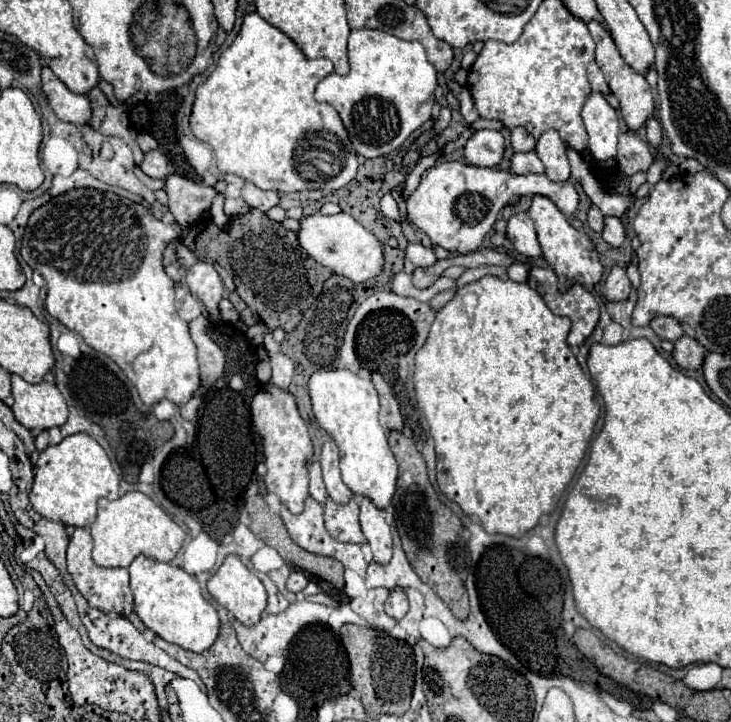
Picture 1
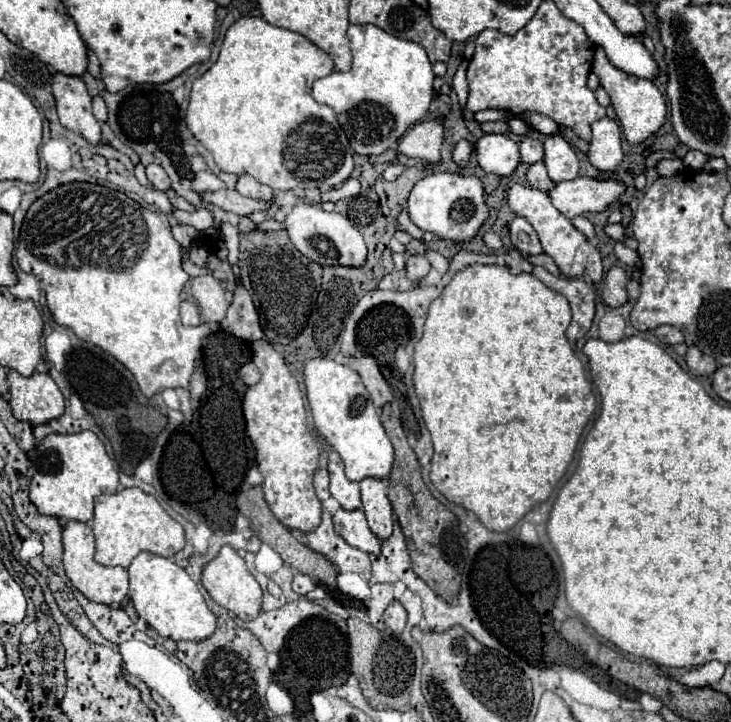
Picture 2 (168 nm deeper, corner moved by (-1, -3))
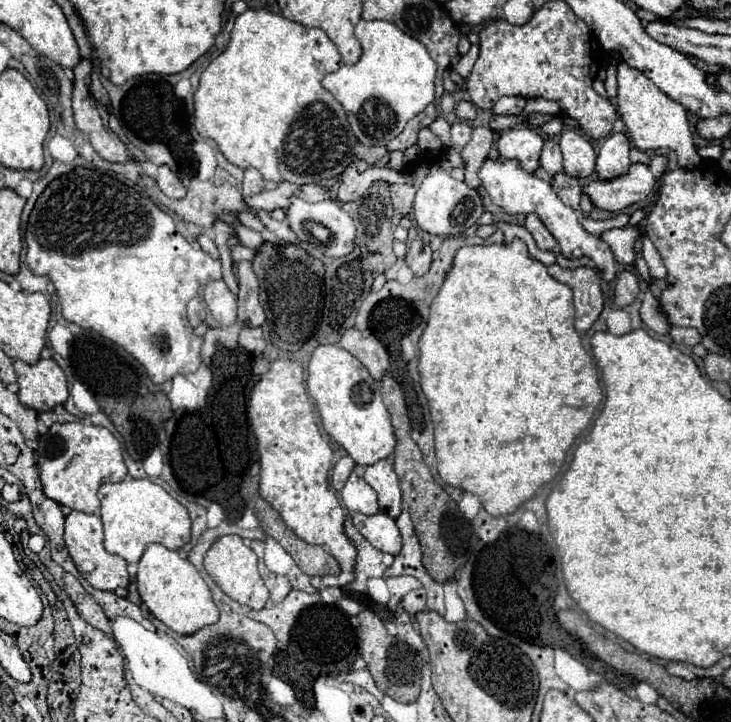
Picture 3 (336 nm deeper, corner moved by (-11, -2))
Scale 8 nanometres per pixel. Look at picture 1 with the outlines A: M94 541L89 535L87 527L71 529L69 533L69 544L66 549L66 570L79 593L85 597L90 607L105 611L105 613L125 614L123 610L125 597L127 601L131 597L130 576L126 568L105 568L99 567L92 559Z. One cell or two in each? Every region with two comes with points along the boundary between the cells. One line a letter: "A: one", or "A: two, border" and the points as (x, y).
A: one

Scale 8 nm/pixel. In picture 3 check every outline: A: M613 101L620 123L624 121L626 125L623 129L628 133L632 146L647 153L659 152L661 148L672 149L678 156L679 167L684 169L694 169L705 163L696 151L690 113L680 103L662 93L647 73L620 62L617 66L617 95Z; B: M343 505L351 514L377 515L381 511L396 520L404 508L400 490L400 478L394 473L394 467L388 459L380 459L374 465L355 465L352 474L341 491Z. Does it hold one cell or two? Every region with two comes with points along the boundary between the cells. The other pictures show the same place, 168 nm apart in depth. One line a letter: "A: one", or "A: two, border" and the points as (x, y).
A: one
B: two, border (365, 468), (363, 478), (375, 492), (381, 510)

